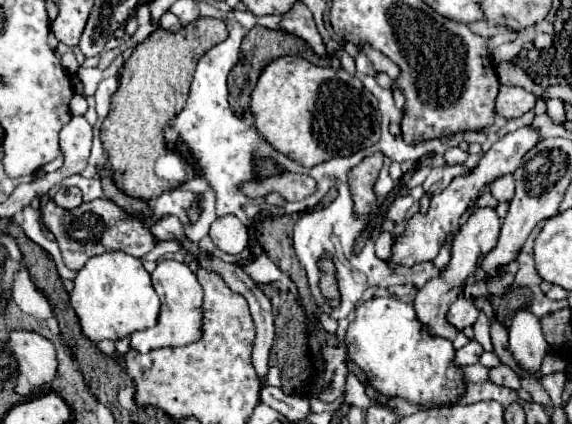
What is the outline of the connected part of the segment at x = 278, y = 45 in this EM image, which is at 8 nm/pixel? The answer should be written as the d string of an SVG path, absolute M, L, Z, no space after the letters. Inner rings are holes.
M254 27L246 37L244 37L244 43L242 43L242 51L240 51L240 61L238 65L234 67L234 75L232 75L232 83L236 83L238 87L242 87L240 91L242 93L232 93L232 101L234 101L234 107L244 107L244 103L250 101L250 89L252 89L252 83L258 81L258 75L262 73L262 69L272 63L274 59L278 57L284 57L284 55L298 55L298 57L304 57L306 61L314 63L314 65L320 65L320 67L326 67L326 65L336 65L332 57L320 57L312 51L312 47L308 47L308 43L304 43L298 35L292 35L288 31L272 31L272 29L266 29L266 27Z

